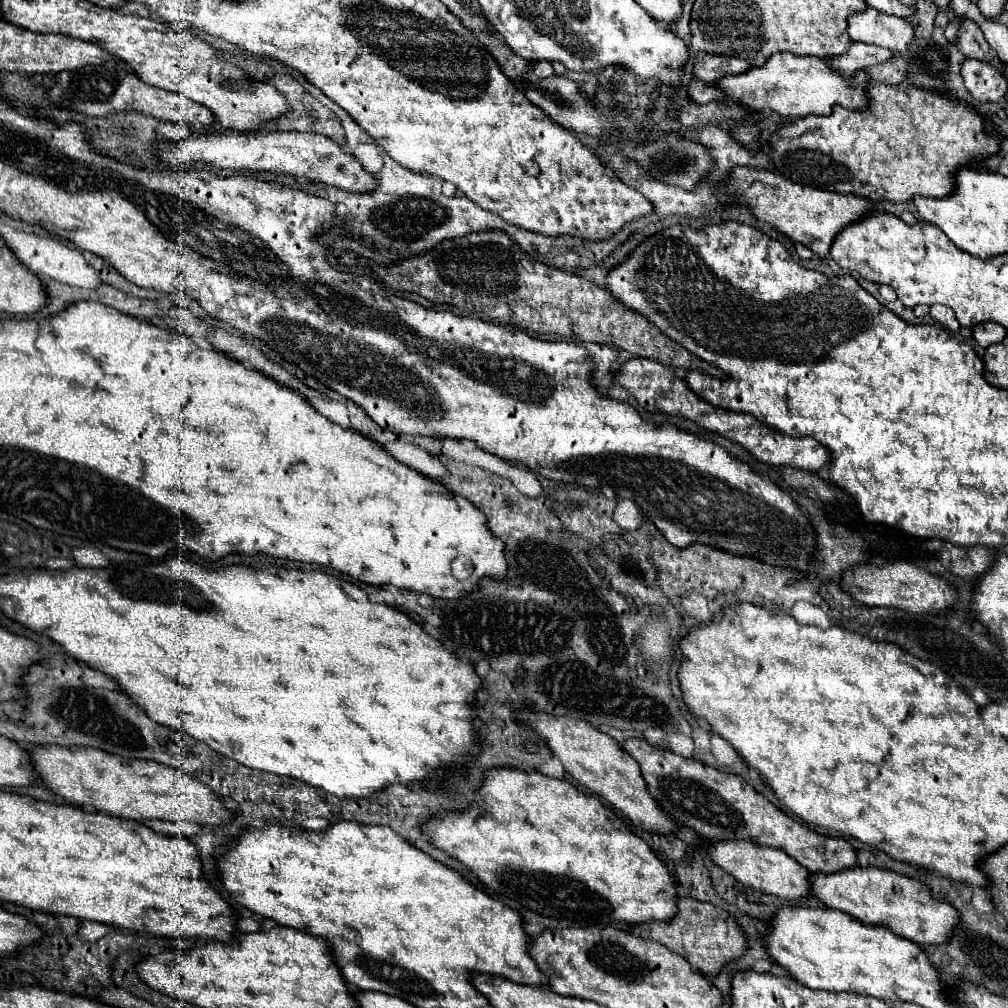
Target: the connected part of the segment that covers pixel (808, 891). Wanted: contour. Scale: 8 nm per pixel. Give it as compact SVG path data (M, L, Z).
M724 840L724 842L710 844L706 848L706 854L712 858L714 864L718 864L722 870L726 870L736 880L740 880L742 884L754 890L760 890L760 892L766 892L778 898L788 898L788 900L812 896L812 886L810 886L812 872L778 848L758 846L746 840Z

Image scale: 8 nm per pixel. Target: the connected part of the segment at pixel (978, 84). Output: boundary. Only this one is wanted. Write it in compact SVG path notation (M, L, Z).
M966 60L962 66L962 78L968 92L978 102L996 102L1006 92L1002 74L998 74L998 70L994 70L992 66L986 66L986 62Z

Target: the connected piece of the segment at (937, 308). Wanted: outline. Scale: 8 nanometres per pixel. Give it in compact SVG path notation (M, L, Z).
M932 304L930 316L934 318L934 322L942 324L944 328L948 328L952 332L958 332L960 330L960 324L958 324L958 320L954 316L954 310L948 308L948 306L944 306L944 304Z

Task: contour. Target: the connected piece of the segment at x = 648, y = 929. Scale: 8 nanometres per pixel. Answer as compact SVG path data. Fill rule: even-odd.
M694 898L678 900L678 916L674 920L642 924L640 928L644 938L662 942L668 950L682 954L682 958L686 958L696 970L708 976L718 976L730 960L740 958L748 950L748 938L732 914L728 914L720 906L712 906Z

